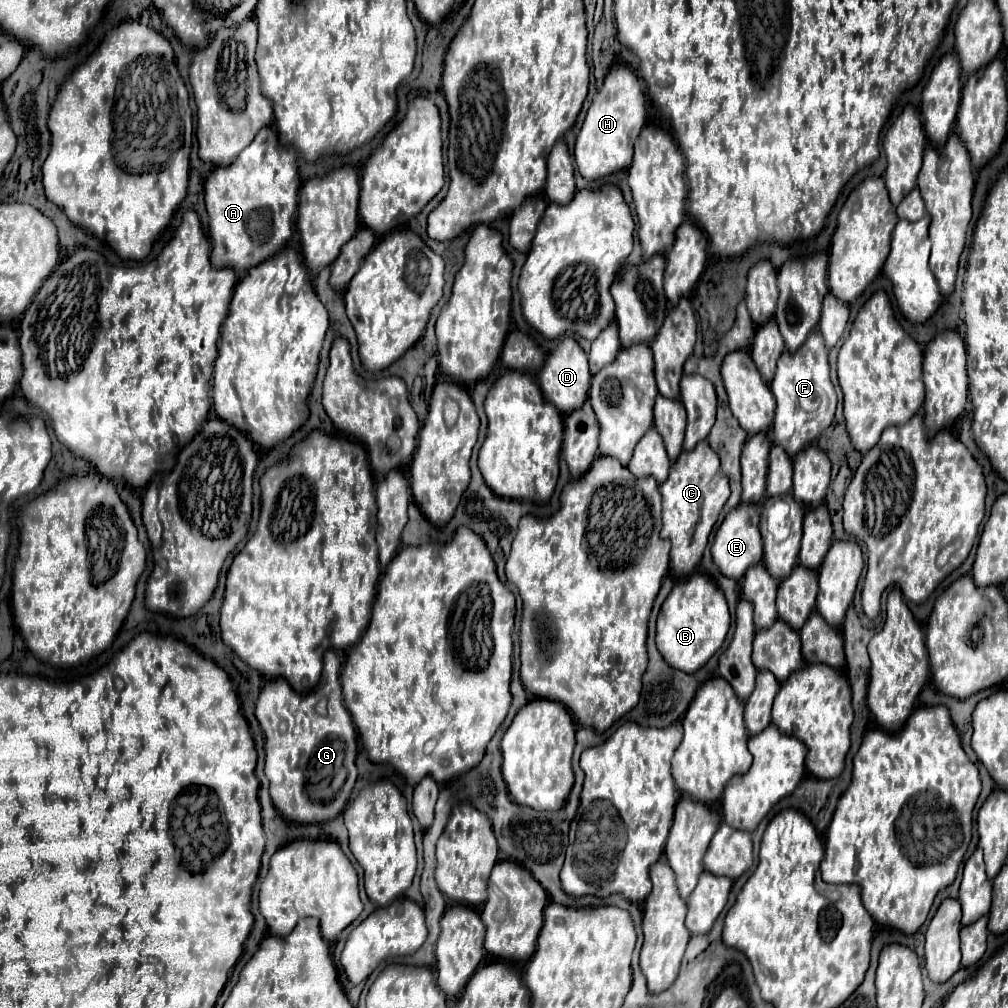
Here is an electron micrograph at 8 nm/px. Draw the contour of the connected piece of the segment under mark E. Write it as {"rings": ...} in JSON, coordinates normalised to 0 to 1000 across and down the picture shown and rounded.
{"rings":[[[734,499],[720,511],[716,521],[712,523],[706,541],[706,553],[720,572],[734,574],[744,561],[756,557],[756,533],[752,521],[754,521],[754,503],[750,499]]]}

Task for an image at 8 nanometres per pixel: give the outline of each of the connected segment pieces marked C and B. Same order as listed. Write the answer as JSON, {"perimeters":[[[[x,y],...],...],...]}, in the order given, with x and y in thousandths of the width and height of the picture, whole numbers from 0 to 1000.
{"perimeters":[[[[694,438],[688,447],[675,449],[675,453],[667,459],[663,475],[655,481],[657,491],[657,535],[665,535],[665,566],[669,572],[681,572],[690,566],[698,543],[702,539],[702,531],[724,491],[722,475],[714,465],[712,451],[702,443],[700,438]]],[[[687,568],[681,576],[671,576],[665,590],[657,598],[651,624],[651,640],[657,652],[671,664],[688,668],[718,638],[724,624],[724,606],[718,588],[698,568]]]]}

